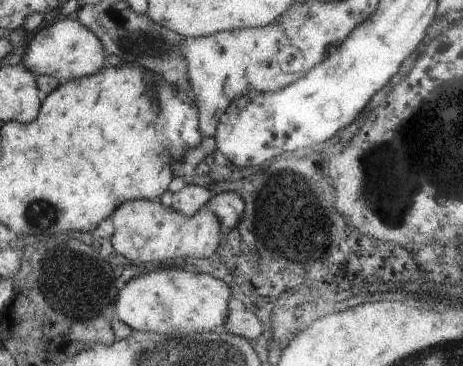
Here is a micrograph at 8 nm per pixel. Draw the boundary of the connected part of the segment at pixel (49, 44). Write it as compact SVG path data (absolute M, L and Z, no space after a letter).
M67 16L64 20L39 29L31 42L25 45L21 64L25 65L34 76L52 76L60 83L66 83L101 70L106 56L97 36L77 19Z

